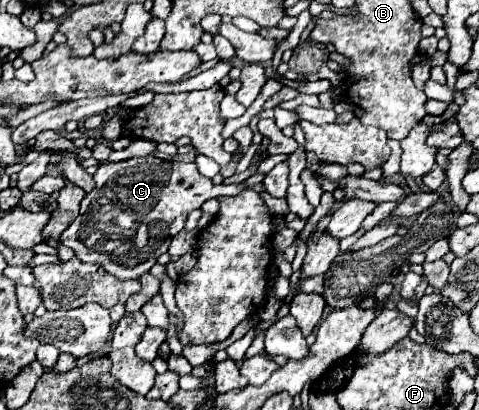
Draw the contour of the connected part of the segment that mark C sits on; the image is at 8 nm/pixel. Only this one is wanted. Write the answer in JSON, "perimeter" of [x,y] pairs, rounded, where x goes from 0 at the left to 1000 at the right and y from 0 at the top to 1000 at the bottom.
{"perimeter":[[[301,380],[301,395],[292,385],[276,385],[263,395],[246,395],[246,400],[213,400],[205,405],[196,439],[200,439],[200,459],[175,478],[167,498],[167,527],[142,551],[142,561],[134,561],[134,571],[125,571],[125,595],[150,605],[154,620],[171,639],[209,644],[225,668],[255,678],[255,683],[271,683],[271,678],[284,683],[296,668],[305,668],[326,644],[330,624],[351,615],[359,576],[367,576],[384,556],[392,522],[418,507],[430,488],[455,483],[455,478],[489,478],[514,459],[526,459],[539,473],[551,468],[547,449],[451,454],[438,434],[413,420],[405,395],[388,400],[388,395],[367,395],[367,390],[338,390],[330,380]]]}

